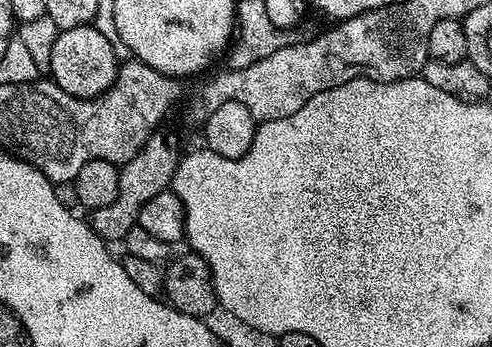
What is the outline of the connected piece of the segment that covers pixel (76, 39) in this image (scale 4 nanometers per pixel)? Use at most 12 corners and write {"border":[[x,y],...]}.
{"border":[[90,24],[62,30],[51,81],[98,98],[117,75],[118,47]]}

